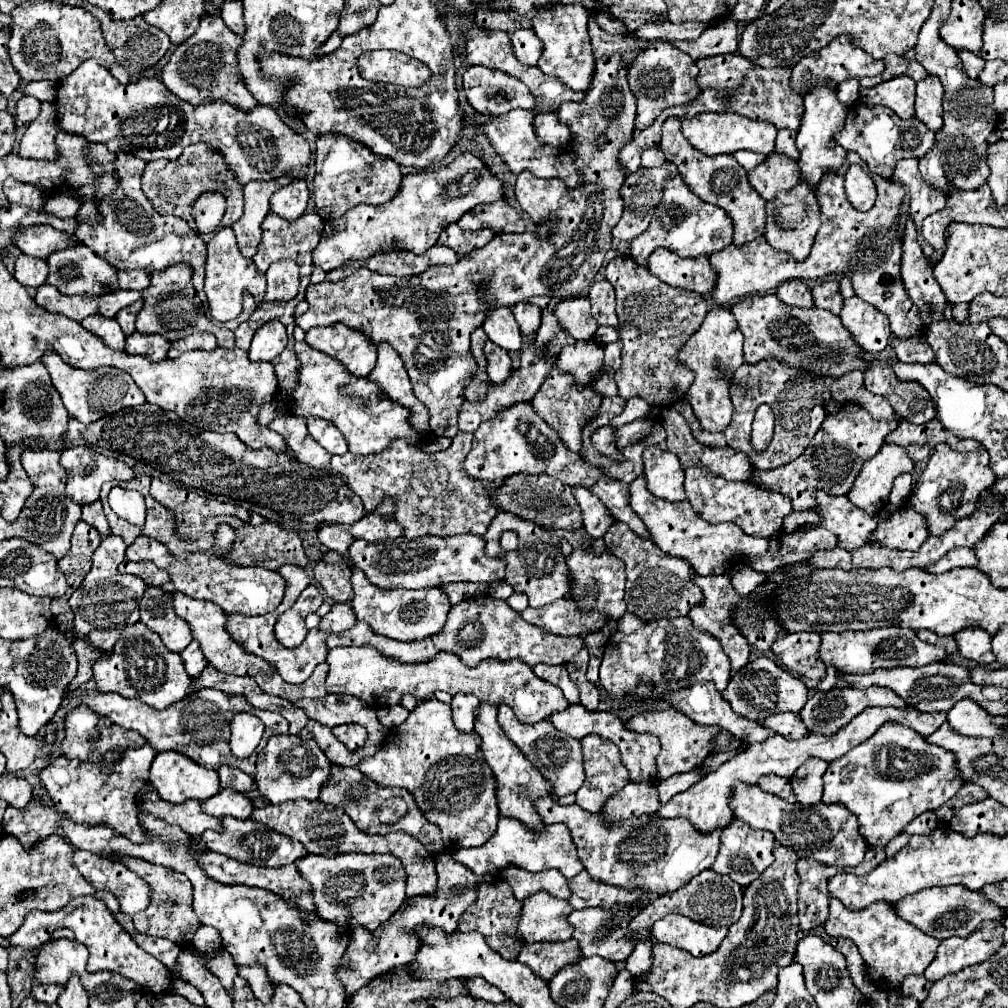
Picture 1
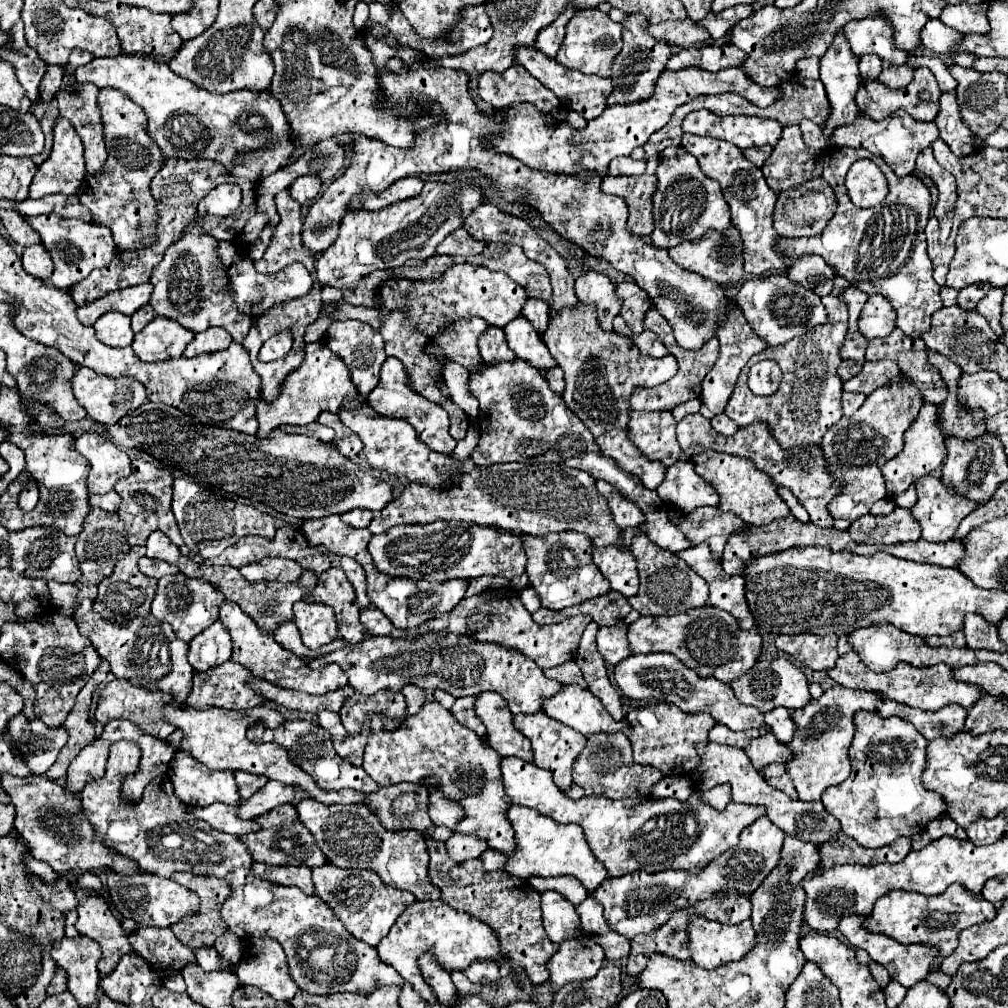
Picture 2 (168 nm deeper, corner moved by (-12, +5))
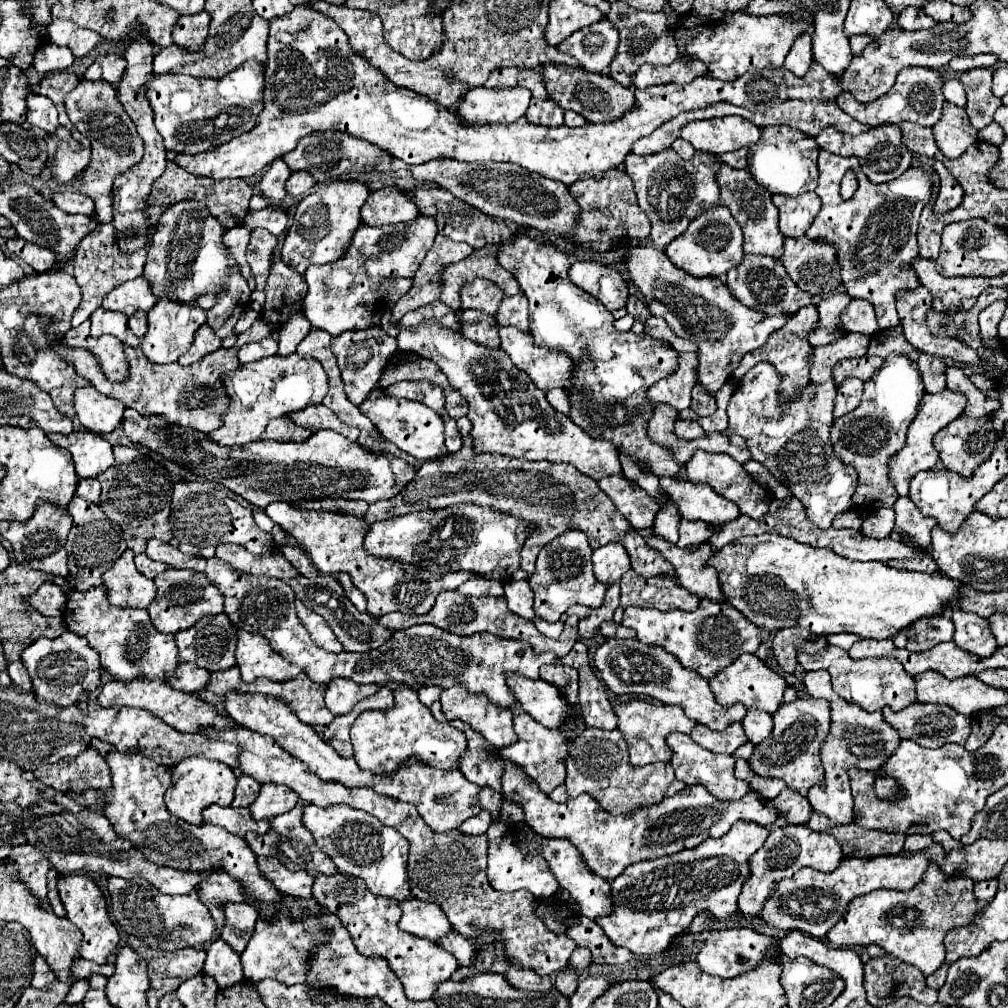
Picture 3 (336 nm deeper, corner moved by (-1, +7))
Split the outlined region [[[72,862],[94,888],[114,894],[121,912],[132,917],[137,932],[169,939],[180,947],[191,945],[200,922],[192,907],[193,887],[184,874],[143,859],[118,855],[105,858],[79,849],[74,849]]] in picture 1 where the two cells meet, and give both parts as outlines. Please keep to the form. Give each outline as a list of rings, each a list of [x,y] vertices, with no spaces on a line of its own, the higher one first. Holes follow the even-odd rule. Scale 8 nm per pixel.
[[[74,849],[72,862],[80,874],[83,875],[83,878],[93,884],[94,888],[102,891],[109,890],[109,892],[114,894],[120,905],[121,912],[125,913],[125,915],[134,917],[134,915],[142,913],[149,907],[152,889],[149,888],[148,884],[141,877],[132,872],[130,868],[125,867],[121,862],[98,856],[94,852],[79,849]]]
[[[110,855],[113,861],[119,861],[125,867],[135,872],[141,877],[149,888],[152,889],[151,903],[142,913],[132,917],[133,924],[137,932],[149,934],[151,936],[166,938],[180,947],[191,945],[191,939],[196,932],[200,922],[195,915],[192,907],[193,887],[191,882],[181,872],[174,871],[171,868],[151,864],[143,859],[134,859],[134,857]]]

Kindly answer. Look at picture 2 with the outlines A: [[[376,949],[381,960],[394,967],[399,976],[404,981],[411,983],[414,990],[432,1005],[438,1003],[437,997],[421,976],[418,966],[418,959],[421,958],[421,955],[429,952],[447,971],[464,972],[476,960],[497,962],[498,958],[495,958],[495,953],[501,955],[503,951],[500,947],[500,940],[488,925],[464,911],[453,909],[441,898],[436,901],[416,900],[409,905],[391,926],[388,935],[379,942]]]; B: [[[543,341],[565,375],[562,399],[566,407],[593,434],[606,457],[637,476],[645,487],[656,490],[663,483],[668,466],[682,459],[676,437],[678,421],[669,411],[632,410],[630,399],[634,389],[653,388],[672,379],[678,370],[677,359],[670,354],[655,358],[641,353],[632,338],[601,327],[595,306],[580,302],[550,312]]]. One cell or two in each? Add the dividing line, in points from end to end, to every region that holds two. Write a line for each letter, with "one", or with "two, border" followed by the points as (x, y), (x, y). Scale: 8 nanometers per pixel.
A: one
B: two, border (632, 410), (629, 413), (627, 423), (628, 438), (646, 457), (661, 461), (667, 466)

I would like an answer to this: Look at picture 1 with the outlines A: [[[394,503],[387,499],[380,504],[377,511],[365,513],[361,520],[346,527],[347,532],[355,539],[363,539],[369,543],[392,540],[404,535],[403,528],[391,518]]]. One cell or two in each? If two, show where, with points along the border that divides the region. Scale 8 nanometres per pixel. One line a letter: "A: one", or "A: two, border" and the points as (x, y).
A: one

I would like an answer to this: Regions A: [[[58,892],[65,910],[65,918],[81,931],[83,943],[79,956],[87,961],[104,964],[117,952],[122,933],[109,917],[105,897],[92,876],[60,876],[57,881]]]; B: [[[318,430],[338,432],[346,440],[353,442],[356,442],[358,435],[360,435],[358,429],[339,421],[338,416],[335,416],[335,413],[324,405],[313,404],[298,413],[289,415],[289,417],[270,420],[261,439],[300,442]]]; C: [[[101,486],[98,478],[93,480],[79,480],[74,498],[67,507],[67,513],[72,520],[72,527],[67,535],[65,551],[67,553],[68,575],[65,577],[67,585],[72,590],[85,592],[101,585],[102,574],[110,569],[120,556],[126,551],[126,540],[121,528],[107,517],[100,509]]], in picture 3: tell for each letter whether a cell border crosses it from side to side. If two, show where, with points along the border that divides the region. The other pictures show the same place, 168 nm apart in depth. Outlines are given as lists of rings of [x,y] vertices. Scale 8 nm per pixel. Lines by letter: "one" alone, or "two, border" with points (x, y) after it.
A: one
B: two, border (288, 417), (297, 424), (312, 431)
C: two, border (75, 495), (87, 500), (98, 505)

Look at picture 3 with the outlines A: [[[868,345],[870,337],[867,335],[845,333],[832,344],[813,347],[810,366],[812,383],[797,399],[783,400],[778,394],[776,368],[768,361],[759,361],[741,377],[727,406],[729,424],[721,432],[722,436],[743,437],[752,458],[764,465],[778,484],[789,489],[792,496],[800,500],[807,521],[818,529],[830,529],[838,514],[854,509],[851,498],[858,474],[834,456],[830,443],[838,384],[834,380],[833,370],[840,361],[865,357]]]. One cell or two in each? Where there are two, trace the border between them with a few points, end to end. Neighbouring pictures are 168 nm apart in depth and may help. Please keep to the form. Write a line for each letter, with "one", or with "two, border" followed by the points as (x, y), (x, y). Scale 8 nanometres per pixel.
A: one

